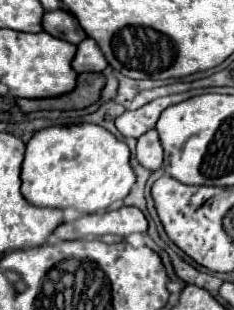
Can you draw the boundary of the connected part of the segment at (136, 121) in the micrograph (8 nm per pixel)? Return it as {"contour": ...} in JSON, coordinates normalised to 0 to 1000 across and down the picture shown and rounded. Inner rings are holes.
{"contour":[[[825,287],[825,294],[799,294],[799,300],[765,300],[765,306],[714,306],[714,313],[688,313],[688,319],[662,319],[628,339],[611,339],[603,352],[585,358],[534,358],[517,377],[500,377],[491,403],[509,416],[509,429],[526,442],[568,442],[585,448],[594,435],[620,435],[620,423],[645,423],[688,371],[697,352],[714,352],[722,339],[748,339],[765,326],[791,326],[808,319],[816,306],[842,306],[842,300],[876,300],[876,294],[902,294],[902,287]]]}

